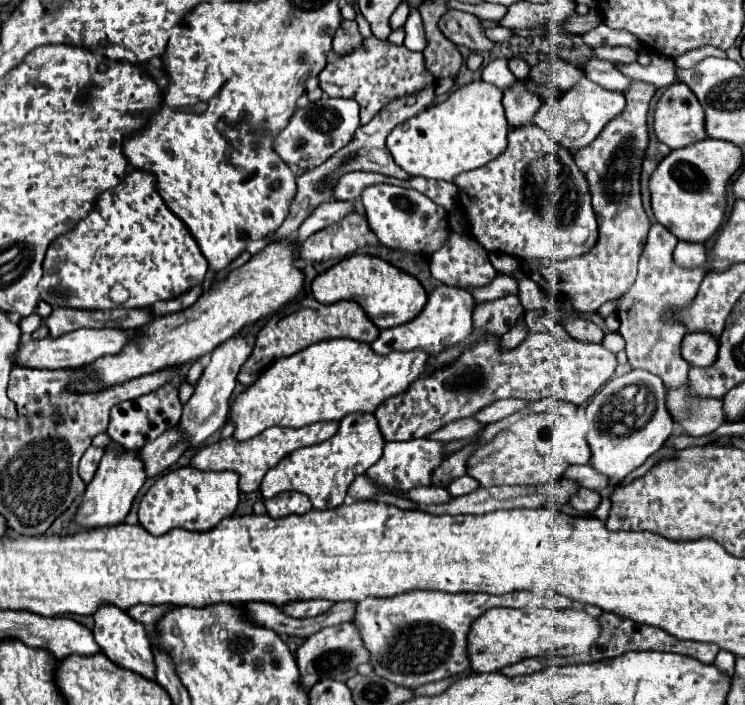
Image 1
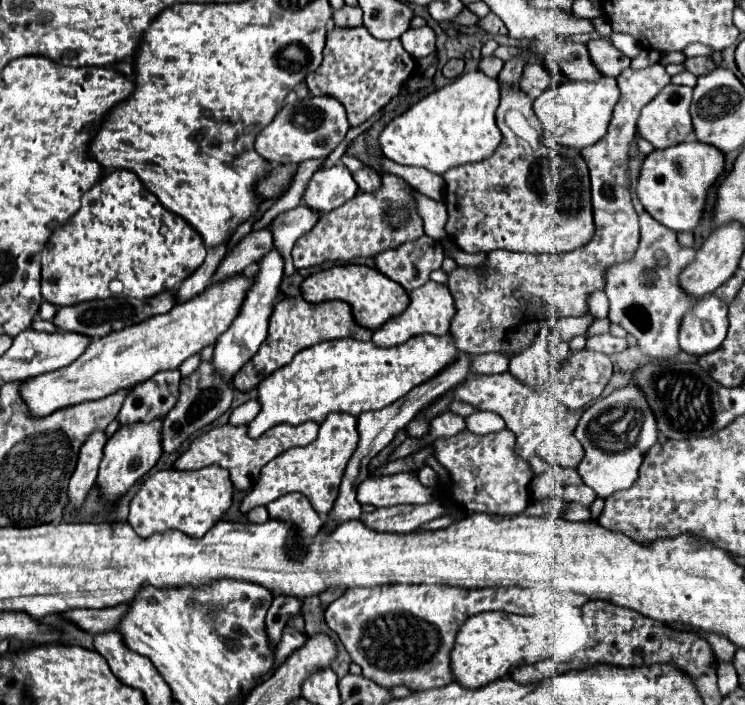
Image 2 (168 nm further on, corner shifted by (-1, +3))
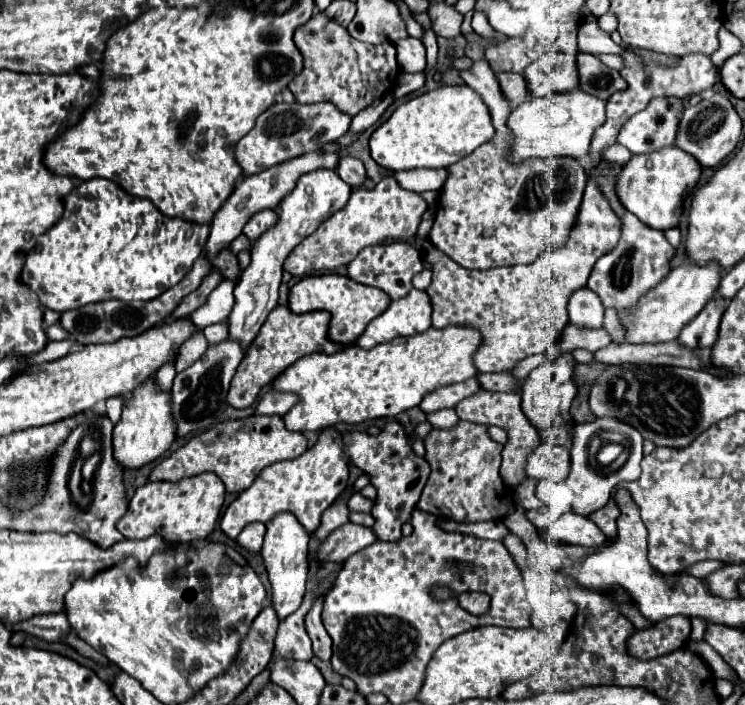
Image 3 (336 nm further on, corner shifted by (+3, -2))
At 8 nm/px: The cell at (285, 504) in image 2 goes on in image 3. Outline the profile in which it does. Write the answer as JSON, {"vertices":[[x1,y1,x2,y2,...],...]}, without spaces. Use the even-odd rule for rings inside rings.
{"vertices":[[280,513,280,517,274,517,266,525,266,537,262,545,262,559,264,567,272,585,272,607,276,609,276,615,280,621,284,621,288,615,292,615,306,593,306,575,308,575,308,533,304,527,298,525,298,521,290,513]]}

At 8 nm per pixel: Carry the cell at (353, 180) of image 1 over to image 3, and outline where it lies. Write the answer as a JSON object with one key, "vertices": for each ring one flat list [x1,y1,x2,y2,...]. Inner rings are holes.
{"vertices":[[318,169,318,171,310,171,310,173,302,175,296,181,296,187,292,189,292,193,288,193,280,201,276,223,254,241,254,245,252,245,254,261,250,261,250,265,242,271,240,283,236,283,236,289,234,289,236,303,234,303,234,309,232,309,230,317,228,317,230,337,238,339,244,349,248,349,248,345,254,341,254,337,258,335,258,331,262,327,262,321,268,317,270,309,276,307,276,303,278,303,278,287,280,287,280,281,282,281,282,263,288,257,288,253,304,237,308,237,320,223,324,223,332,213,340,211,346,205,348,197,350,197,350,187,338,177,336,171,332,171,332,169],[258,285,268,285,270,287,270,301,268,301,266,309,262,311,258,323,254,323,252,327,246,327,244,319,254,311,254,305,256,305,254,297,250,295,250,291,252,291,252,287,258,287]]}

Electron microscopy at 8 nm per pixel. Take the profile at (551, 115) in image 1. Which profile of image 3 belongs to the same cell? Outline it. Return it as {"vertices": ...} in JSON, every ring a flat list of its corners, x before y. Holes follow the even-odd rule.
{"vertices":[[580,89,568,93,556,93,550,97,536,97,520,103,510,111,508,129,510,141,506,149,506,157,512,163,522,163,534,157,584,157,590,151,590,139,596,127,604,123,604,101,592,97,588,93,580,93]]}

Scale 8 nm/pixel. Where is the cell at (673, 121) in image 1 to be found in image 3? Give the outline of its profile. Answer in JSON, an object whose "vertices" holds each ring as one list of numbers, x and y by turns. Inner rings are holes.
{"vertices":[[652,99,644,111,636,113,622,125,616,143,634,155,652,153,656,149,674,145,680,109,680,99]]}

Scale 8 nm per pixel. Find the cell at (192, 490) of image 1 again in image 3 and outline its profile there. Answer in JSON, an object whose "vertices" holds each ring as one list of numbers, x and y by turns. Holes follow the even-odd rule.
{"vertices":[[200,473,176,483,150,481,136,489,134,497,128,503,126,515,118,521,116,527,126,539,148,539,160,533,168,543,192,543,206,539,214,531,222,503,224,485,214,473]]}

